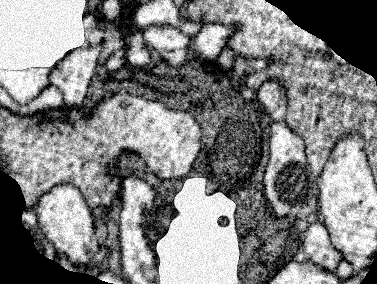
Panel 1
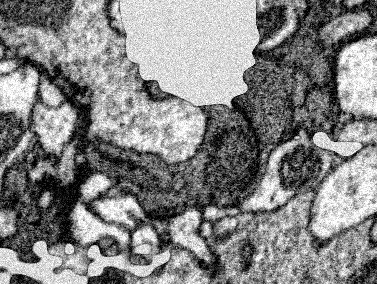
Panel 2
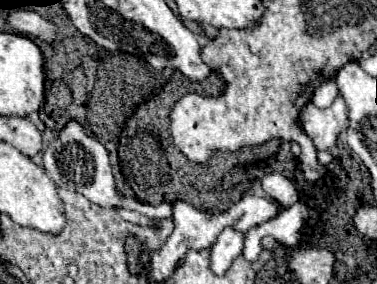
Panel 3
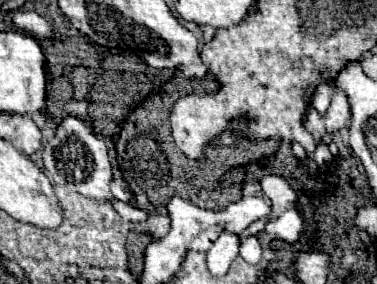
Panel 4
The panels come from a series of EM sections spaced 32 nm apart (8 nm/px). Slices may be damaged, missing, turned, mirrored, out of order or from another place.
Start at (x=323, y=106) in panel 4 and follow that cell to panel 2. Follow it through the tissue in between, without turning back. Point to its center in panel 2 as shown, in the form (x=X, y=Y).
(x=51, y=97)

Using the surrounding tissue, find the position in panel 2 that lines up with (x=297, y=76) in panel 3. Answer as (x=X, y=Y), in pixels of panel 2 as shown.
(x=79, y=76)

